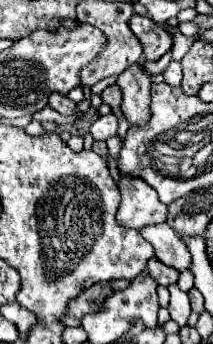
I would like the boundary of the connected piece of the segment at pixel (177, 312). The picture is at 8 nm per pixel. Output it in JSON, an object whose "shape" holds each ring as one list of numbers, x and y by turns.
{"shape":[[174,283,168,287,170,289,170,303,168,303,168,311,170,311,170,317,180,325,184,327,186,321,188,321,188,315,190,315,190,303,188,303,188,295,184,291,180,291,180,287]]}

